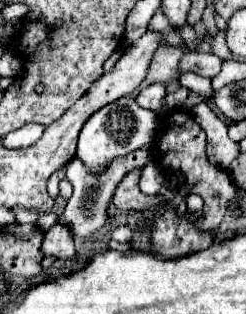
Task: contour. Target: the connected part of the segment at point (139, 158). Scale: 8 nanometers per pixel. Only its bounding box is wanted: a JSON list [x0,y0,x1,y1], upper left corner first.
[61,147,153,239]

